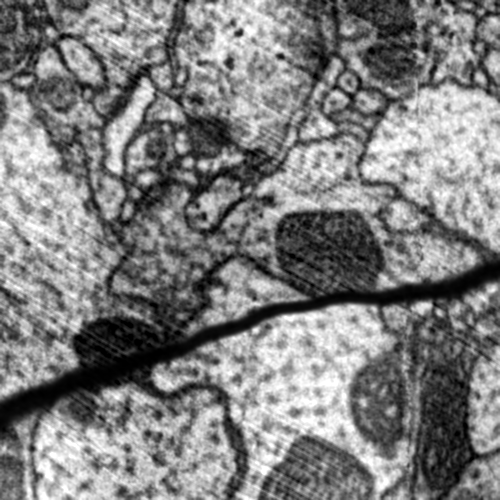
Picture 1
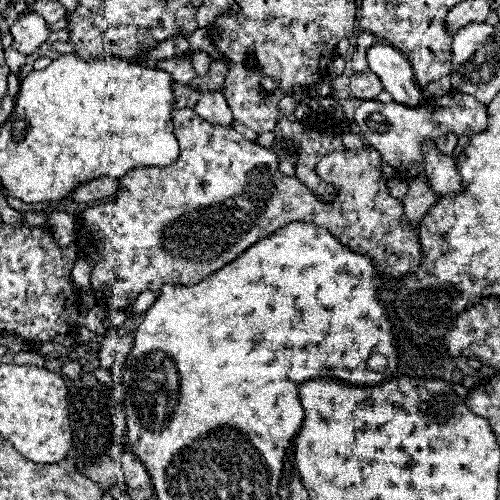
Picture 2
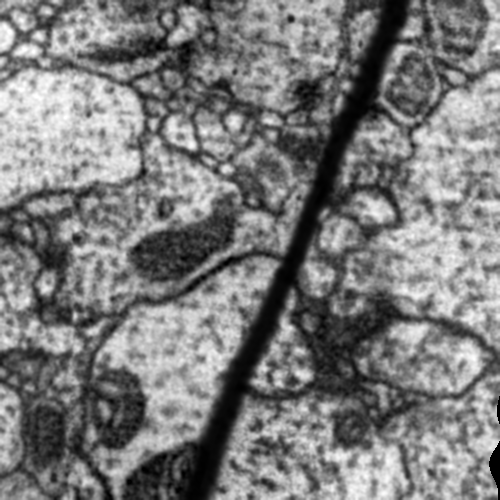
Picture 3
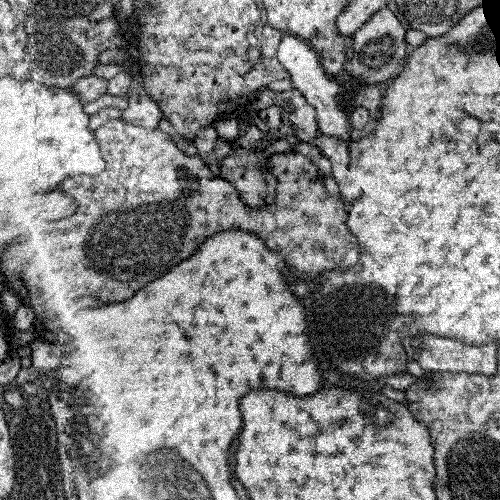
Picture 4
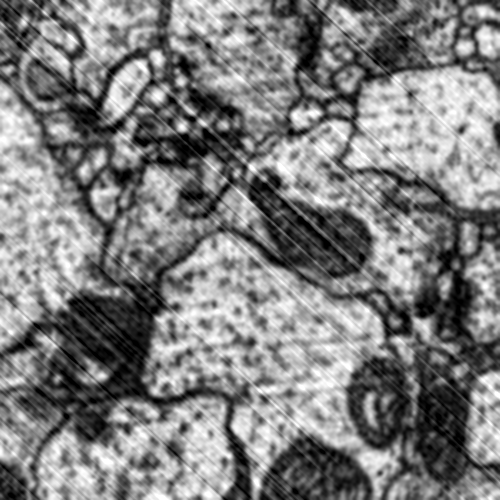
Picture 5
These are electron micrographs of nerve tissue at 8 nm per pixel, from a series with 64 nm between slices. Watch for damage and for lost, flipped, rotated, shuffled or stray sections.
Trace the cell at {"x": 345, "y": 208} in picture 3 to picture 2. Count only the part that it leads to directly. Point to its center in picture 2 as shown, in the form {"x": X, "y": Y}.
{"x": 445, "y": 178}

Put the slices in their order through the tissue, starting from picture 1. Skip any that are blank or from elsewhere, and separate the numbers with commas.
1, 4, 5, 2, 3

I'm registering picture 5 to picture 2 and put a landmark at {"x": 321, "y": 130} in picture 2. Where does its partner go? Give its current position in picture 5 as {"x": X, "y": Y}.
{"x": 200, "y": 141}

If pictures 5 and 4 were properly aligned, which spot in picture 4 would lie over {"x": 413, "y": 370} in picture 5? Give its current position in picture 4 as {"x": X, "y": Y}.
{"x": 63, "y": 397}

